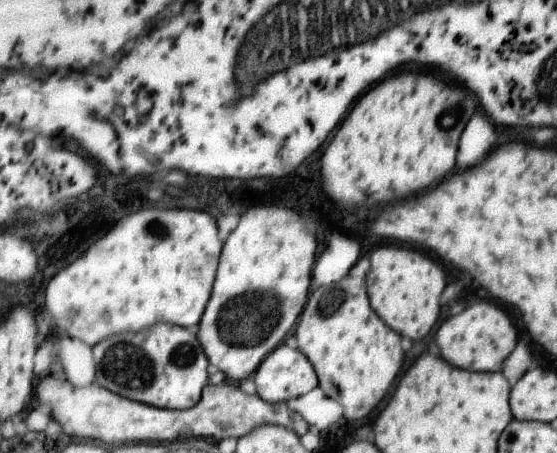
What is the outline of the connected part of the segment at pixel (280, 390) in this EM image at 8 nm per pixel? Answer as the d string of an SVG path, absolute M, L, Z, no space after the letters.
M282 344L277 350L270 353L261 362L261 365L252 372L250 379L254 379L256 396L264 400L265 403L286 402L316 387L314 367L312 367L309 359L302 355L302 352L298 349L292 349L286 344Z

